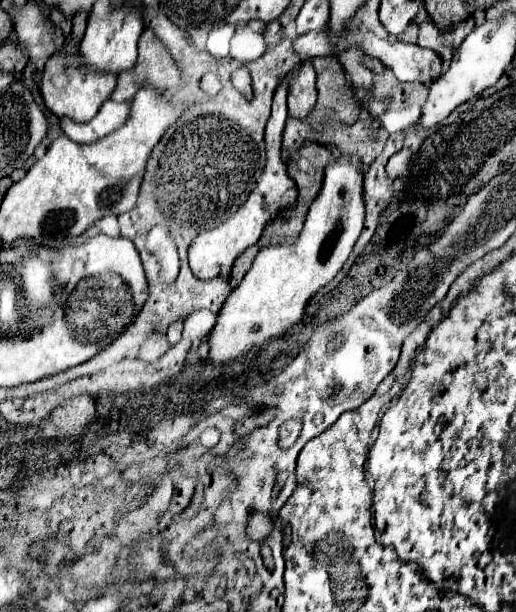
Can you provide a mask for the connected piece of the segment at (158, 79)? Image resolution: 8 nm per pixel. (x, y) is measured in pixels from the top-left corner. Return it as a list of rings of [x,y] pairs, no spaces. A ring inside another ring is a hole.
[[[145,29],[139,37],[139,57],[131,69],[117,75],[117,87],[111,93],[113,101],[131,101],[143,83],[151,83],[163,91],[171,91],[179,81],[179,67],[169,49],[157,39],[151,29]]]

